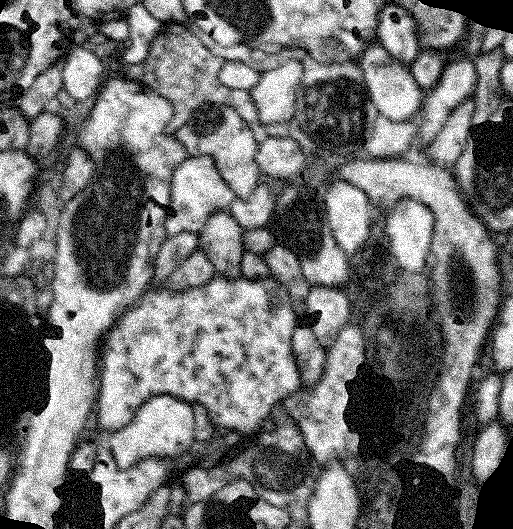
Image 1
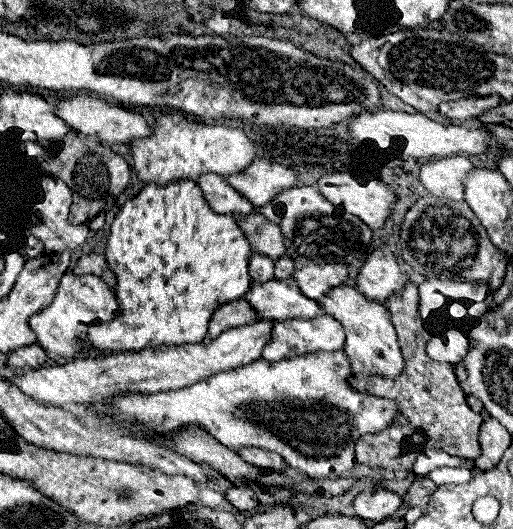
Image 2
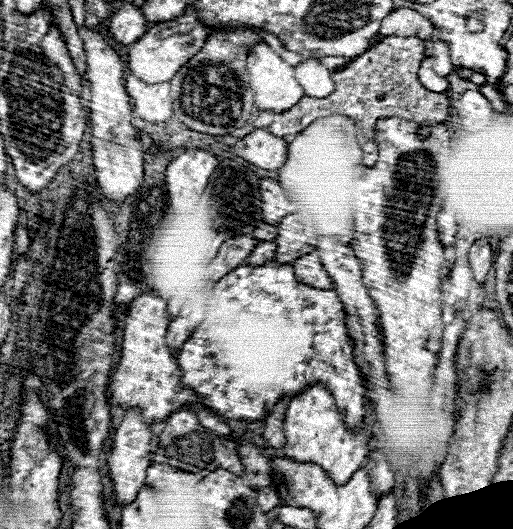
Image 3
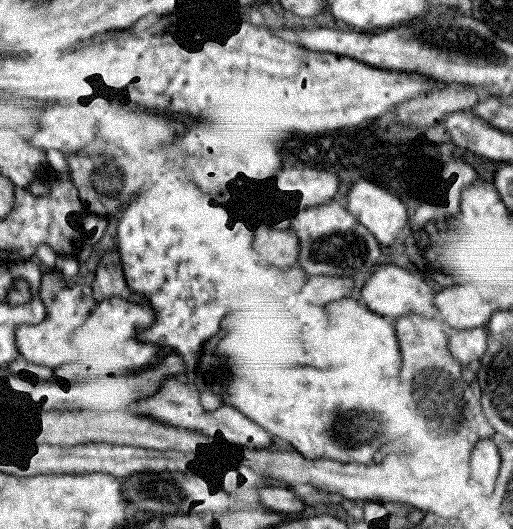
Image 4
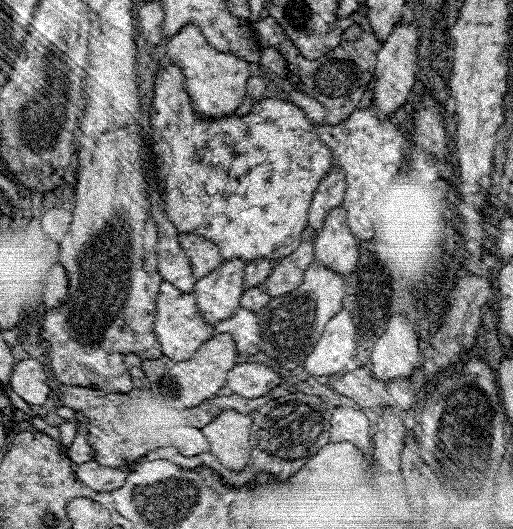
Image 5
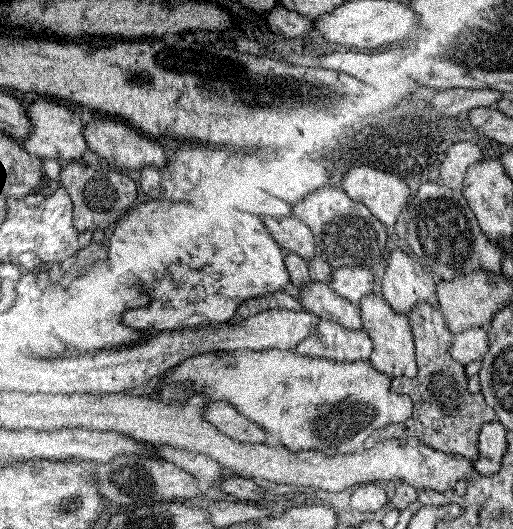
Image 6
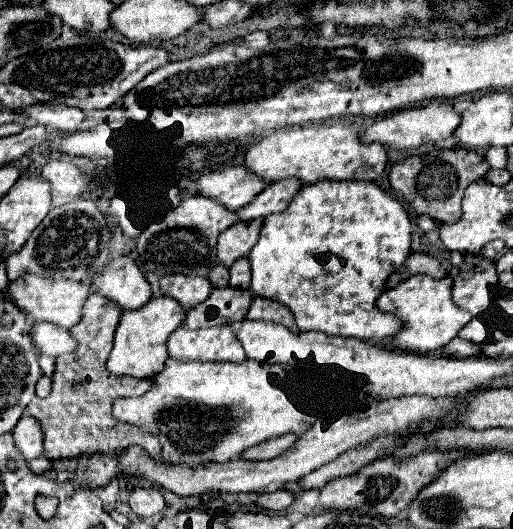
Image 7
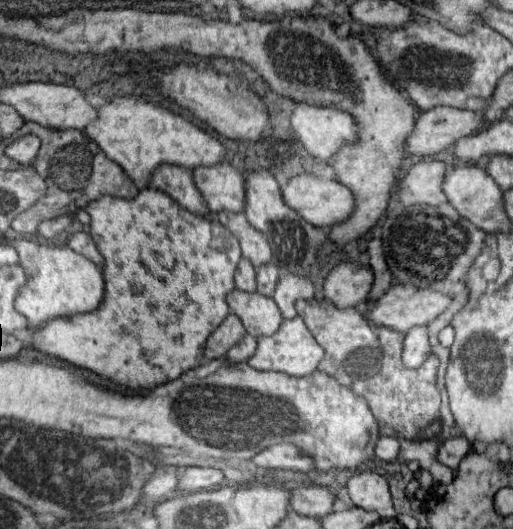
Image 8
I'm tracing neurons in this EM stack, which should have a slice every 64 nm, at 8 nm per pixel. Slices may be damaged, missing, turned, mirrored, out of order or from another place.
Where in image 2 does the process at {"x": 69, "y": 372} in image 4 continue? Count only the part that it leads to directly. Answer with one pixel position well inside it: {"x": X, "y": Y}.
{"x": 32, "y": 356}

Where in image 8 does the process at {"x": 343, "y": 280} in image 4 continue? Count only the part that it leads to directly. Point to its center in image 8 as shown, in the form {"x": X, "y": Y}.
{"x": 289, "y": 288}

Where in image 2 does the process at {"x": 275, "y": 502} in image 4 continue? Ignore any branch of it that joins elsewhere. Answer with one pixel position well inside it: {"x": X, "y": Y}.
{"x": 242, "y": 499}

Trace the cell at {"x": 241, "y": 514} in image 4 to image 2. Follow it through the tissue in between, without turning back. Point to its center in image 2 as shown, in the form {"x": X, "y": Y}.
{"x": 278, "y": 523}

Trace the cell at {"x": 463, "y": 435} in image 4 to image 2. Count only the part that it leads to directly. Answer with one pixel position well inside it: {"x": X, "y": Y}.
{"x": 435, "y": 413}

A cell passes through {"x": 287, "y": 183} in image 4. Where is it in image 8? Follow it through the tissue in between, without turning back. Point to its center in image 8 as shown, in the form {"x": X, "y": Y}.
{"x": 220, "y": 186}

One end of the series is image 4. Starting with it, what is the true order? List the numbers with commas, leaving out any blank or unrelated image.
4, 6, 7, 2, 3, 5, 1, 8

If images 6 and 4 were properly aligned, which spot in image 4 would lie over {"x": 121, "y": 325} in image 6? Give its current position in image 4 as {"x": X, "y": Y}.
{"x": 126, "y": 345}

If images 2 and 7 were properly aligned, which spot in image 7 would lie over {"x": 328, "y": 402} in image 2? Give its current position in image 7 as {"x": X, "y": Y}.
{"x": 186, "y": 405}

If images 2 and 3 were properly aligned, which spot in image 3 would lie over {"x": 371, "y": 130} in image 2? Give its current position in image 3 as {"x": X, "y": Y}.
{"x": 118, "y": 167}

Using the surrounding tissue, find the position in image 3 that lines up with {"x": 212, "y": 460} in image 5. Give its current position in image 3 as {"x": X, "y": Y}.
{"x": 290, "y": 64}

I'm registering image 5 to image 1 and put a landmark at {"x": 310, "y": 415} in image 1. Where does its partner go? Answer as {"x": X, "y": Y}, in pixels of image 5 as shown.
{"x": 349, "y": 133}

